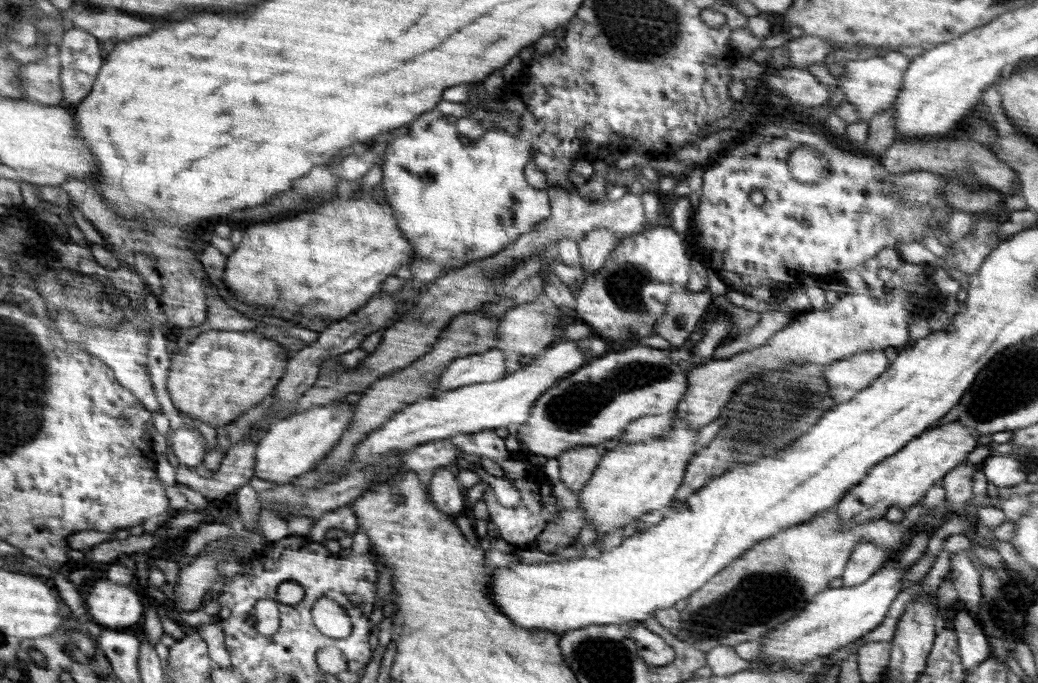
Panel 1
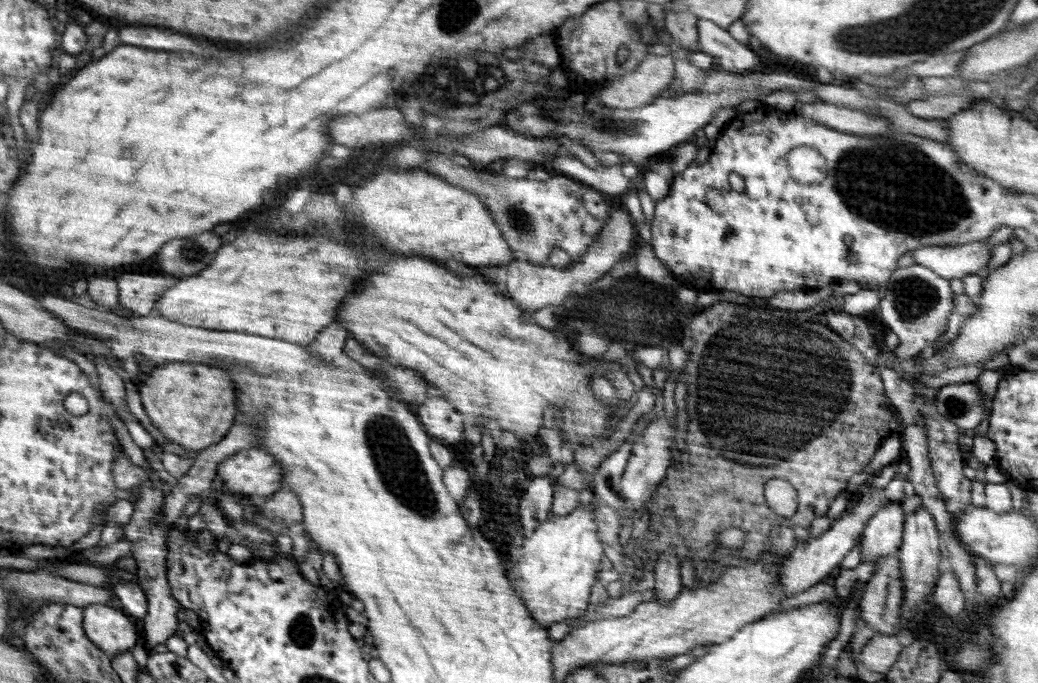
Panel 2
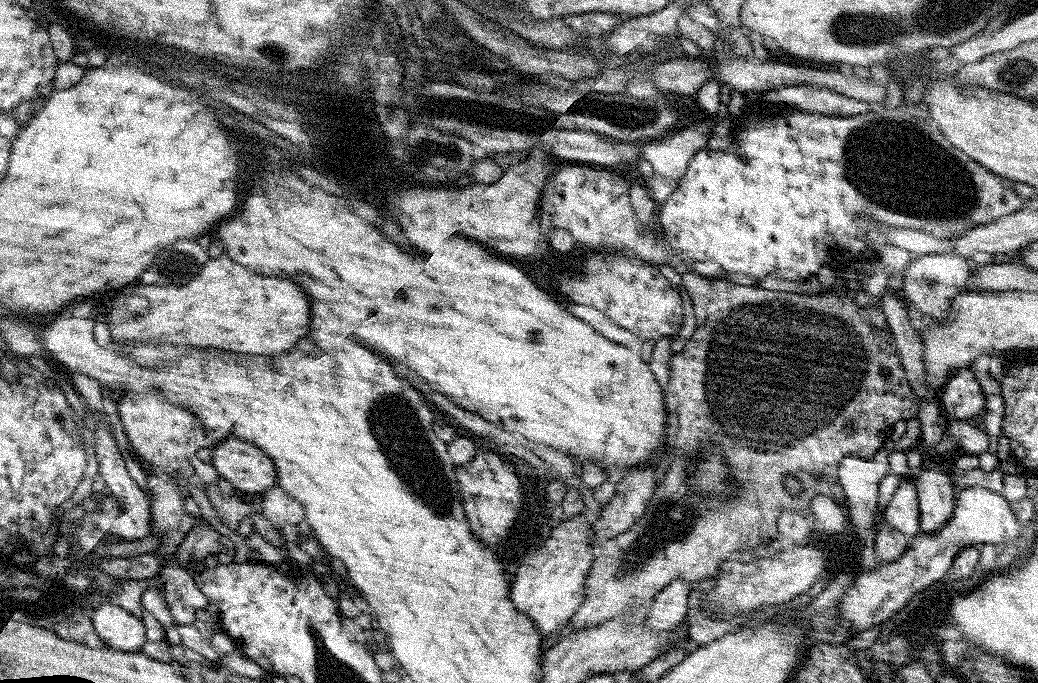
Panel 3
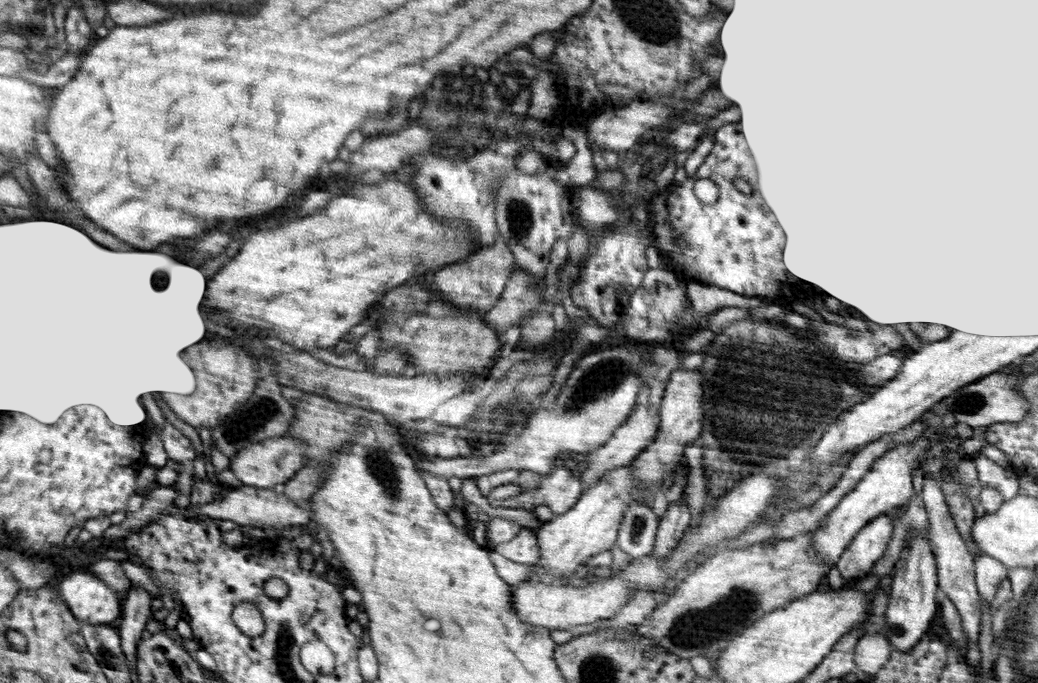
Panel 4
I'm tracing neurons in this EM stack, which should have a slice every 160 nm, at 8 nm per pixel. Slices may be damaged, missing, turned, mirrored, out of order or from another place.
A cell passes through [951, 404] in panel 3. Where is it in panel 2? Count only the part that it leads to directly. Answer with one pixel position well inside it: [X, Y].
[963, 404]

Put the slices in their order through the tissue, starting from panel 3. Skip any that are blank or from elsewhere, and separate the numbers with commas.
3, 2, 4, 1

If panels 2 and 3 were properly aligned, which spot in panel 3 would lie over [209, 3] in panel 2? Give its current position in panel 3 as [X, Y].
[196, 15]

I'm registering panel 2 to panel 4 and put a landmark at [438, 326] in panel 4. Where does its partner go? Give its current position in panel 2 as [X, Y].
[440, 316]

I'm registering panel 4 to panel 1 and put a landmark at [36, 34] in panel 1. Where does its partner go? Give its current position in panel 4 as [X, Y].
[35, 16]

